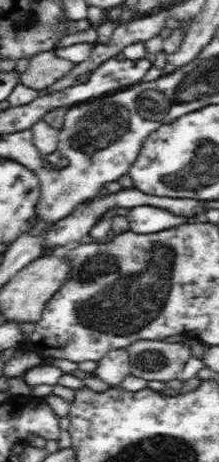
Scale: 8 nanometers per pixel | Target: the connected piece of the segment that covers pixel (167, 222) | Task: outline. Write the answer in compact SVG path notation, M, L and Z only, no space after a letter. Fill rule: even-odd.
M149 205L132 207L124 217L128 221L128 230L141 234L157 233L187 223L187 216L173 215L165 209Z

